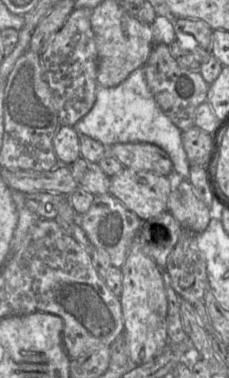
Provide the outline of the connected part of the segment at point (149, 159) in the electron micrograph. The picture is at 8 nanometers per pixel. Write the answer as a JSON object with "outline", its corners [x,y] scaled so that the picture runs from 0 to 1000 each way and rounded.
{"outline":[[[507,378],[472,389],[472,407],[502,415],[541,442],[712,466],[747,466],[760,458],[738,410],[668,378]]]}

